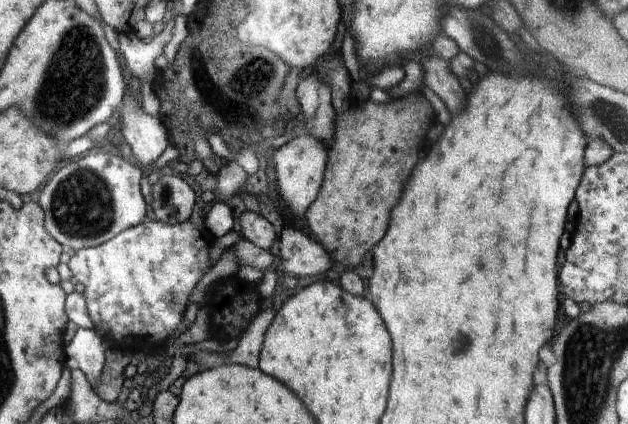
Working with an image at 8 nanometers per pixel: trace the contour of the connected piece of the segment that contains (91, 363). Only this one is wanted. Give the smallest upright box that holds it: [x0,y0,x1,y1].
[64,328,105,389]

